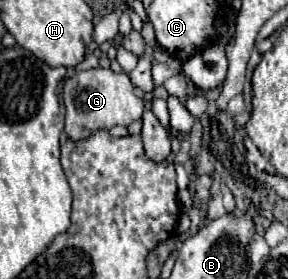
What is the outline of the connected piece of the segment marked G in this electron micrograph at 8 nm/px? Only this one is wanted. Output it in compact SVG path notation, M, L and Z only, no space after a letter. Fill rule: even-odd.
M90 68L84 72L76 72L66 80L62 88L62 98L66 106L66 136L70 140L86 140L98 130L110 130L114 126L130 126L134 120L142 118L144 100L132 92L130 78L122 74L114 74L106 68Z

